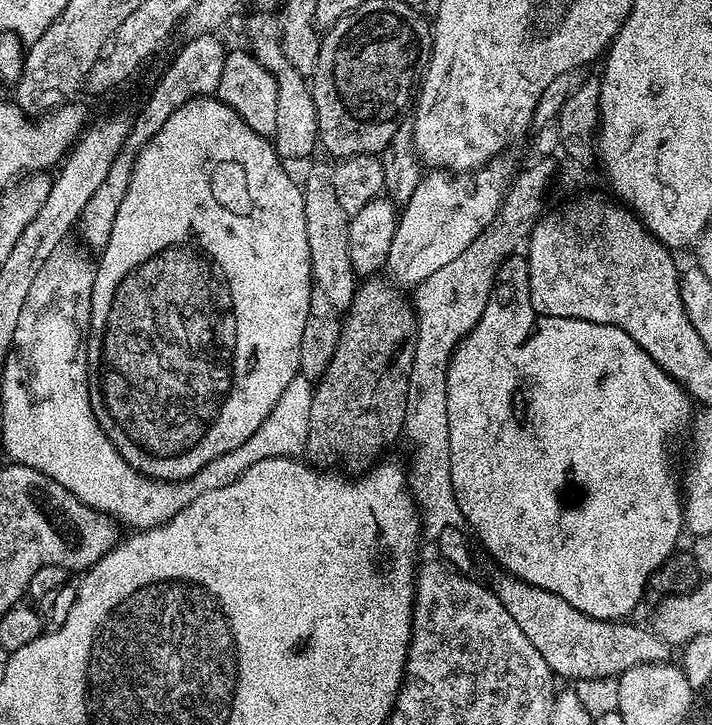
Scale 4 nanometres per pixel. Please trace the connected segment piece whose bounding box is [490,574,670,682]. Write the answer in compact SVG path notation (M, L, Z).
M511 574L499 575L490 581L492 593L498 598L498 602L502 602L502 606L506 606L506 610L510 610L510 618L514 618L514 622L518 622L518 627L522 629L522 634L530 638L534 650L542 654L542 659L545 660L546 666L550 666L553 677L565 676L570 682L582 679L619 678L623 672L639 664L663 664L669 659L670 646L657 632L653 632L651 627L639 628L638 625L628 624L632 622L624 620L590 618L582 614L582 610L570 606L566 598L550 590L527 584L525 580L520 580Z

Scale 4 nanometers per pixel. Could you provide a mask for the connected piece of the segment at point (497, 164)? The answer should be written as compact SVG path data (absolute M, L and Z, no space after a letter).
M498 155L474 172L432 170L420 179L418 190L410 194L410 202L399 213L394 242L390 242L386 276L391 283L401 290L415 289L434 270L454 262L494 222L518 171L515 158L508 155Z

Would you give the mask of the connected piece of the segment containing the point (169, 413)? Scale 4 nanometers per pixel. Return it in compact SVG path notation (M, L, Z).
M218 98L191 100L182 105L178 110L174 110L174 114L170 114L170 118L166 118L162 130L158 130L158 134L154 134L154 138L150 138L148 147L143 148L136 155L134 170L132 171L132 181L126 190L126 198L122 198L122 206L118 206L118 214L114 218L114 230L110 230L110 238L99 253L100 264L98 260L96 277L94 278L94 290L92 291L92 318L90 321L90 331L86 336L86 347L88 349L88 371L90 373L91 387L95 389L98 396L98 391L100 391L100 396L104 399L104 404L108 407L109 414L112 415L112 424L120 431L117 436L114 436L116 451L121 452L124 455L124 460L128 464L131 464L137 472L151 476L153 480L167 480L169 482L189 480L202 466L206 466L210 461L217 460L219 456L224 456L242 442L246 442L246 438L250 438L250 434L254 434L254 430L274 410L276 398L282 394L282 390L286 390L286 386L290 386L290 382L298 374L300 368L300 347L302 346L302 330L306 326L306 310L310 310L310 294L314 285L311 272L310 248L307 246L306 215L303 210L304 194L301 185L299 183L296 185L288 177L288 172L283 167L285 165L276 154L273 141L269 137L259 136L257 132L250 130L250 126L246 126L246 122L242 122L242 118L238 118L238 114L221 103Z

